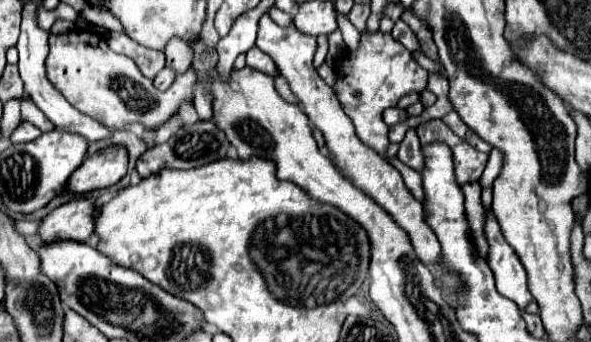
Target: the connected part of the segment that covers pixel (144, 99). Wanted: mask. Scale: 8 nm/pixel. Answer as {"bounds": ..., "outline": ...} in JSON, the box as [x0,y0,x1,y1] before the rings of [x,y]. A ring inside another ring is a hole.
{"bounds":[45,29,195,129],"outline":[[[75,29],[61,35],[49,35],[49,55],[45,59],[47,79],[53,87],[81,113],[97,119],[105,127],[123,129],[127,123],[143,123],[145,127],[157,129],[169,121],[181,103],[193,97],[195,71],[175,77],[173,85],[161,93],[153,87],[151,79],[141,75],[127,55],[111,51],[101,33]]]}

